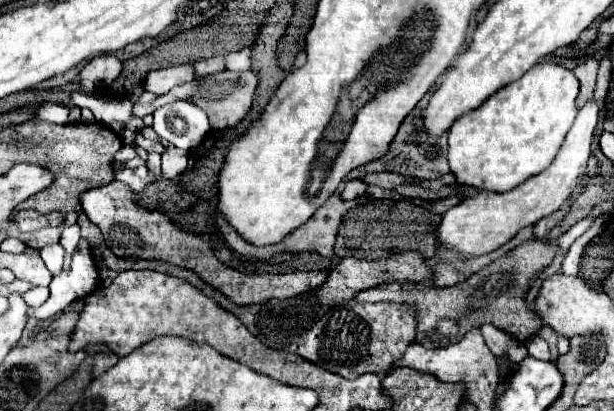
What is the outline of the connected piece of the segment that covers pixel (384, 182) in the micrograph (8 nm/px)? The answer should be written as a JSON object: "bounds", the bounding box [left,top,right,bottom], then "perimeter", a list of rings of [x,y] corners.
{"bounds":[361,173,409,189],"perimeter":[[[371,173],[361,178],[367,185],[379,185],[383,189],[395,189],[401,183],[407,183],[409,179],[403,175],[395,175],[395,173]]]}

